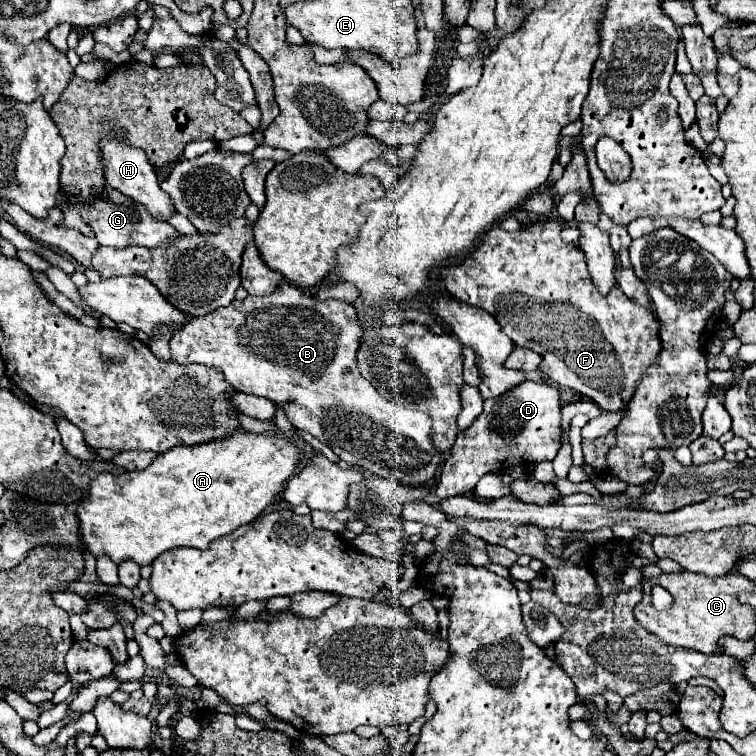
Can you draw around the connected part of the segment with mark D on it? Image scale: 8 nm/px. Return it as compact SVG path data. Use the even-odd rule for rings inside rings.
M527 381L499 399L485 399L483 413L467 431L459 431L455 445L445 459L435 495L455 497L475 489L485 473L501 473L507 467L529 467L553 461L561 447L561 403L559 391L547 383Z

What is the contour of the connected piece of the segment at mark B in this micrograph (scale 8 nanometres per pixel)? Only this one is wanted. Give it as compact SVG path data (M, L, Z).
M281 281L271 295L233 299L227 307L191 319L187 327L175 331L169 345L177 363L215 367L235 391L267 397L284 410L293 427L307 431L321 443L329 445L349 465L361 465L369 473L393 479L401 485L431 487L443 461L443 451L439 451L431 439L431 417L417 407L411 407L411 403L403 403L403 399L399 399L399 403L387 401L367 379L361 377L357 369L361 335L363 329L353 305L341 301L319 303L299 287Z

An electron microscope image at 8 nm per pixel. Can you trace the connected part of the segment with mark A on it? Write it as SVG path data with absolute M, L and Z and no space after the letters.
M245 429L233 431L223 439L213 439L197 445L175 445L165 453L159 453L155 461L143 471L131 473L101 473L93 479L87 497L77 509L79 529L87 551L95 557L109 555L115 563L133 559L139 565L151 565L151 561L175 547L207 549L211 541L229 535L241 525L257 519L273 497L283 489L287 479L301 463L303 451L289 441L283 433L251 433Z

